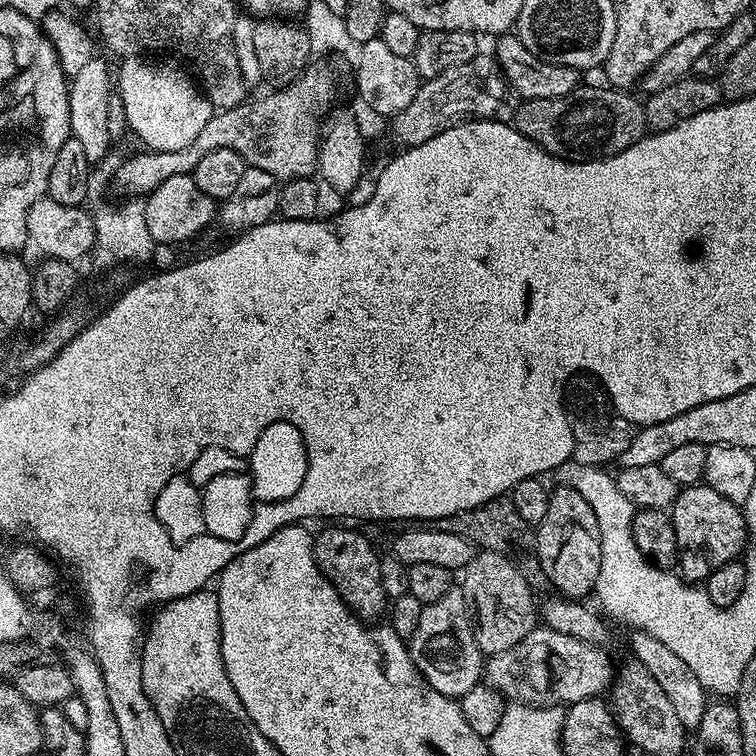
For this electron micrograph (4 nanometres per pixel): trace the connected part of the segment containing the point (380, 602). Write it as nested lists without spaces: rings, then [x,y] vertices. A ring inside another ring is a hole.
[[[344,526],[348,528],[324,528],[314,536],[314,547],[316,550],[316,564],[322,570],[322,574],[338,590],[340,601],[346,605],[353,616],[365,621],[376,622],[380,615],[385,615],[390,601],[386,590],[382,590],[382,570],[380,569],[381,553],[376,553],[376,548],[360,532],[355,532],[355,527]]]

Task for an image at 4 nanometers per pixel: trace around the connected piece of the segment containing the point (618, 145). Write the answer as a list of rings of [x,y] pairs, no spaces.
[[[611,86],[575,88],[562,98],[524,100],[517,107],[514,126],[538,147],[563,160],[600,160],[638,142],[649,131],[644,105],[632,94]]]

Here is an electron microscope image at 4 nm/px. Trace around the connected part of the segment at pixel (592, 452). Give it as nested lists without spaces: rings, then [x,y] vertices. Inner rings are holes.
[[[580,378],[576,389],[571,389],[567,401],[568,420],[572,423],[572,459],[580,464],[608,466],[608,463],[619,461],[620,455],[630,446],[634,435],[634,425],[622,418],[612,407],[607,392],[603,391],[595,379]]]

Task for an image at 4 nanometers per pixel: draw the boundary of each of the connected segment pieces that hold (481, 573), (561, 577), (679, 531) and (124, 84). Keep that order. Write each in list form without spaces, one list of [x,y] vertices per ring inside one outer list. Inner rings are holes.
[[[477,551],[471,562],[464,565],[462,575],[464,575],[462,587],[472,617],[474,638],[485,657],[497,656],[514,646],[518,646],[518,642],[522,642],[522,638],[526,638],[526,634],[530,634],[533,628],[537,627],[538,600],[536,604],[535,598],[532,597],[534,589],[532,585],[526,582],[526,578],[520,572],[519,566],[510,557],[503,556],[500,552]]]
[[[556,486],[551,489],[546,506],[546,518],[535,525],[536,553],[548,584],[556,587],[561,597],[584,598],[598,582],[602,566],[602,542],[598,534],[598,518],[590,510],[590,502],[578,490]]]
[[[701,482],[681,487],[677,491],[676,501],[672,503],[670,515],[680,551],[678,572],[685,581],[707,581],[710,573],[718,570],[718,566],[745,555],[750,541],[743,507],[730,502],[730,498],[722,498],[718,490],[707,484]]]
[[[126,56],[119,61],[118,94],[122,98],[122,106],[126,106],[128,132],[136,135],[144,143],[141,145],[153,152],[186,150],[186,146],[190,146],[190,142],[194,142],[194,138],[198,138],[198,133],[206,127],[206,122],[210,122],[214,114],[212,104],[199,83],[183,67],[171,68],[168,64],[151,64],[148,60],[151,59],[144,56]]]

